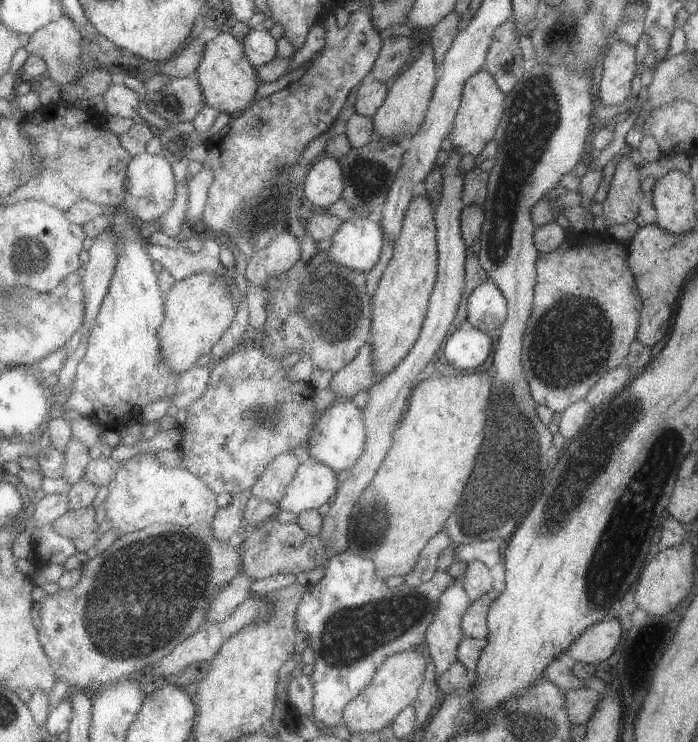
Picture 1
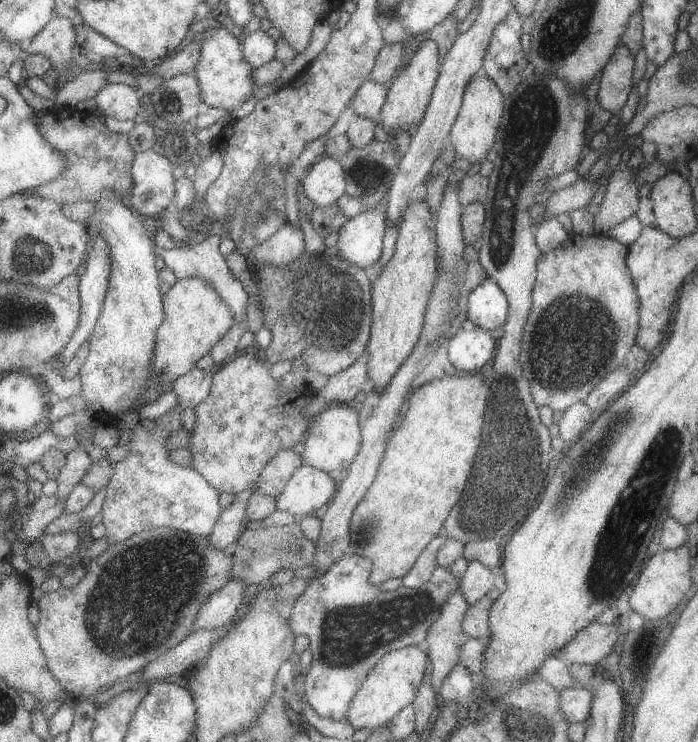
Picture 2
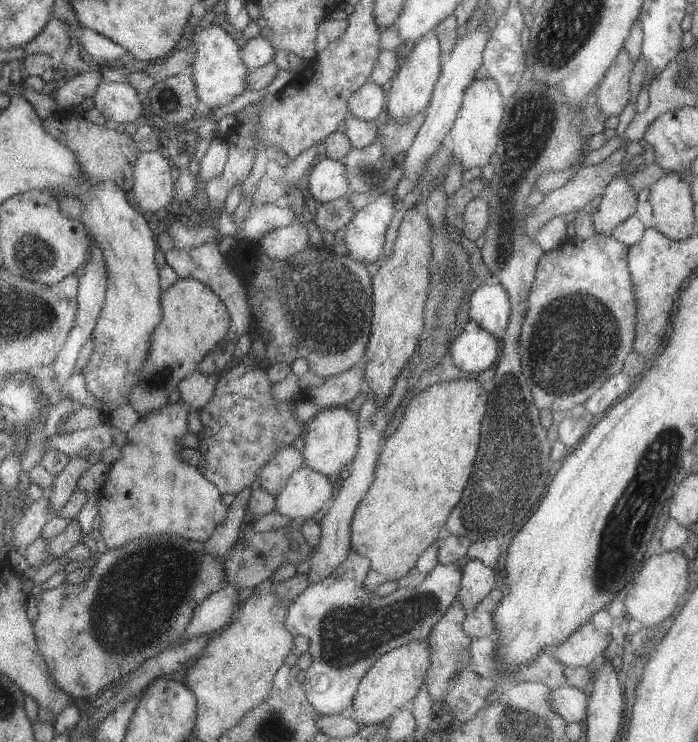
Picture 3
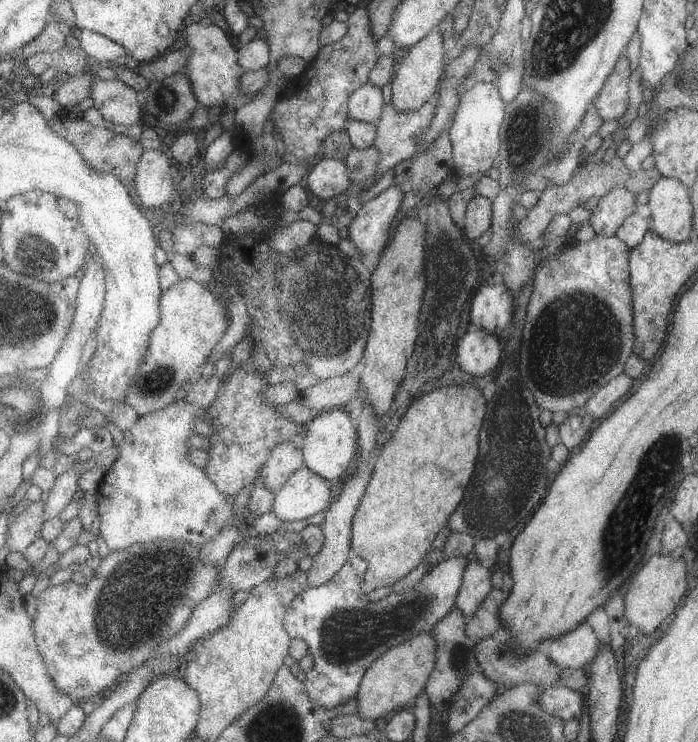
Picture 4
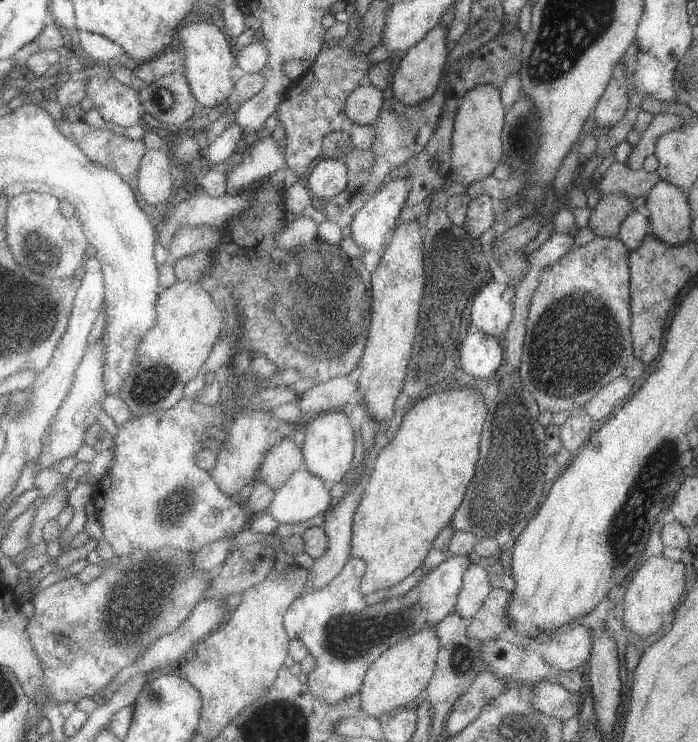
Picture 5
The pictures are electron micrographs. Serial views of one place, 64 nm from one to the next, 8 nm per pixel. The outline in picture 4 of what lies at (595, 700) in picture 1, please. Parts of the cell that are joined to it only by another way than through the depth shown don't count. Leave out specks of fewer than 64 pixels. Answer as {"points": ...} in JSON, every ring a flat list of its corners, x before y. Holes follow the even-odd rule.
{"points":[[563,686,545,688,539,696,539,708,551,716,561,718,563,722,579,720,585,708,585,692,575,692]]}

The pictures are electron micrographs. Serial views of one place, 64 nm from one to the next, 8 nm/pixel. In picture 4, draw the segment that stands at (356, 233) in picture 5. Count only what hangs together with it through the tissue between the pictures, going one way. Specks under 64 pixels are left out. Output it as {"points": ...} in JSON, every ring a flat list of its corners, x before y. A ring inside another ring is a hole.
{"points":[[397,184,381,190,373,200,361,204,347,226,347,240,361,256,365,252,381,256,389,240,389,228,403,200,403,192]]}

